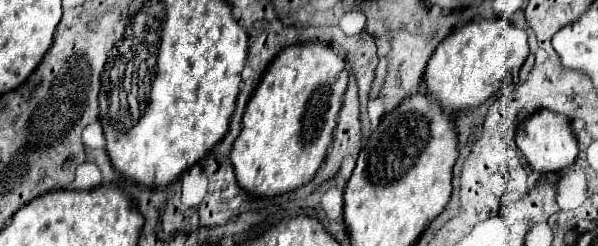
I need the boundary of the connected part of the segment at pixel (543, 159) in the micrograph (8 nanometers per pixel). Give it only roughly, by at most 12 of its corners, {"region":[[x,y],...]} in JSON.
{"region":[[538,109],[518,125],[518,149],[538,173],[578,155],[570,119]]}

